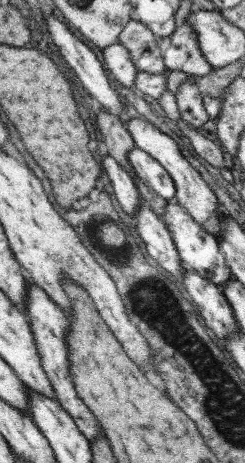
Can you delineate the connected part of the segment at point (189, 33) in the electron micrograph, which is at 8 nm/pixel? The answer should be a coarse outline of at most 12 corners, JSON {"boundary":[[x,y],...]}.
{"boundary":[[189,17],[173,31],[163,59],[170,72],[214,70],[199,50]]}

